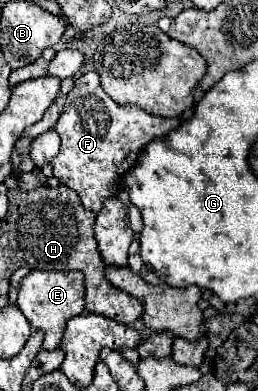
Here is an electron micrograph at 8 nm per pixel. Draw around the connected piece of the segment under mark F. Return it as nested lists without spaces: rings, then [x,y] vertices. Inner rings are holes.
[[[87,72],[75,80],[73,90],[67,94],[65,110],[55,126],[61,136],[61,150],[51,160],[53,176],[75,190],[81,204],[97,214],[103,200],[115,196],[111,184],[123,180],[129,168],[135,166],[141,148],[153,142],[153,138],[163,138],[179,124],[179,118],[169,120],[151,116],[137,106],[119,106],[103,92],[99,74]]]

